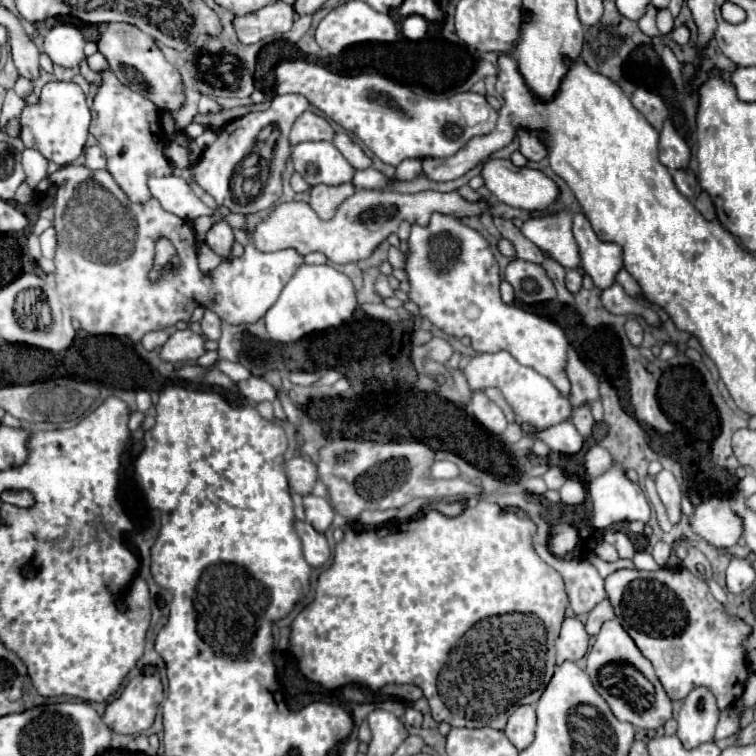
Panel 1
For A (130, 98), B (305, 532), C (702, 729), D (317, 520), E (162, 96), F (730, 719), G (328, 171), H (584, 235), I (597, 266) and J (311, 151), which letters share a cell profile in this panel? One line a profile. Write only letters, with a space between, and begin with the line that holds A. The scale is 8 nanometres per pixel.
A
B
C
D
E
F
G J
H I

